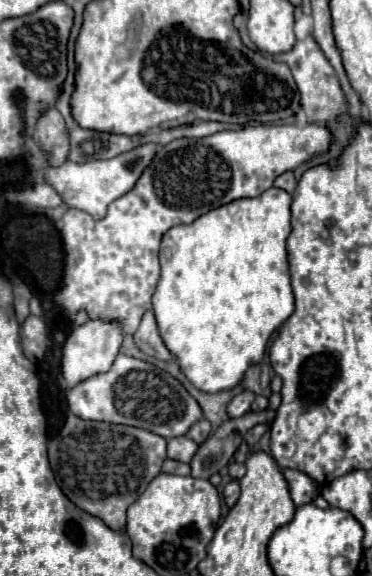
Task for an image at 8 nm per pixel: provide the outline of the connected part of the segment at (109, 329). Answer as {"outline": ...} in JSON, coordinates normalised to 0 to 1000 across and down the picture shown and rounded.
{"outline":[[[237,556],[231,563],[204,566],[188,576],[188,583],[177,587],[177,597],[167,604],[167,656],[177,660],[177,670],[194,674],[242,653],[258,653],[269,646],[290,646],[312,615],[323,611],[328,587],[333,587],[333,576],[317,559]]]}

